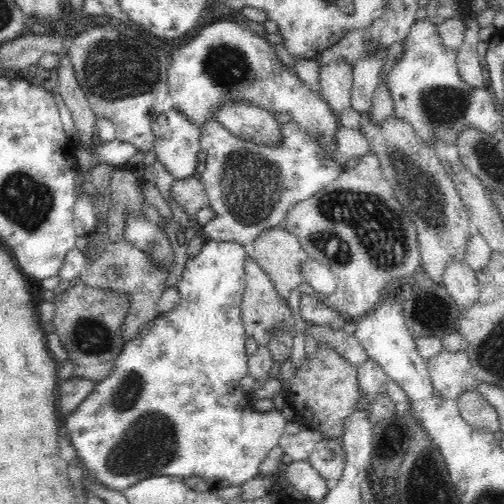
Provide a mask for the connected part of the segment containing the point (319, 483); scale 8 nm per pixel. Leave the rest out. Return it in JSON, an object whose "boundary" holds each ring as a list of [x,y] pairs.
{"boundary":[[[309,461],[287,463],[280,469],[279,475],[285,479],[286,484],[292,484],[300,490],[307,500],[320,502],[331,489],[328,481],[318,474]]]}

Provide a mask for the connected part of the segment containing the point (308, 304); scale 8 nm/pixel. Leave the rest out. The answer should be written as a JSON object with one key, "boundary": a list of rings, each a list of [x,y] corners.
{"boundary":[[[302,293],[299,307],[300,316],[310,325],[342,330],[348,322],[344,315],[330,309],[319,296],[308,296],[308,294]]]}

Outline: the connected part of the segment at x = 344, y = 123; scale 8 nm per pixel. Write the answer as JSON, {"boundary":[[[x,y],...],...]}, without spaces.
{"boundary":[[[338,58],[328,62],[326,66],[320,65],[319,84],[321,95],[328,102],[332,112],[340,115],[340,125],[344,128],[360,129],[360,113],[352,110],[351,95],[356,90],[353,86],[353,68],[345,61],[347,58]]]}

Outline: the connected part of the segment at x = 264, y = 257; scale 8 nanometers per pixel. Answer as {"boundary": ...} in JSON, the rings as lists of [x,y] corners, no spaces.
{"boundary":[[[275,227],[260,232],[256,236],[256,240],[248,243],[245,249],[247,257],[254,259],[262,267],[262,270],[268,273],[268,277],[274,283],[274,288],[283,300],[288,300],[291,295],[290,292],[305,282],[301,264],[309,259],[308,253],[302,248],[298,237],[286,229]]]}

